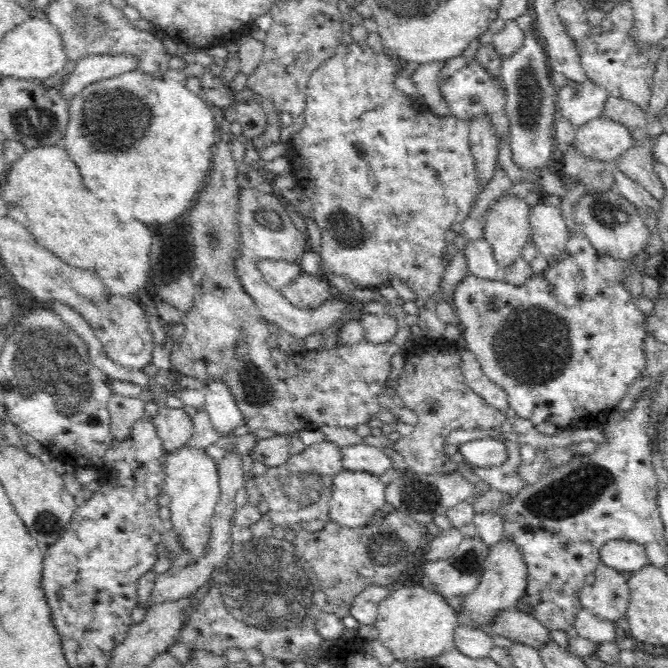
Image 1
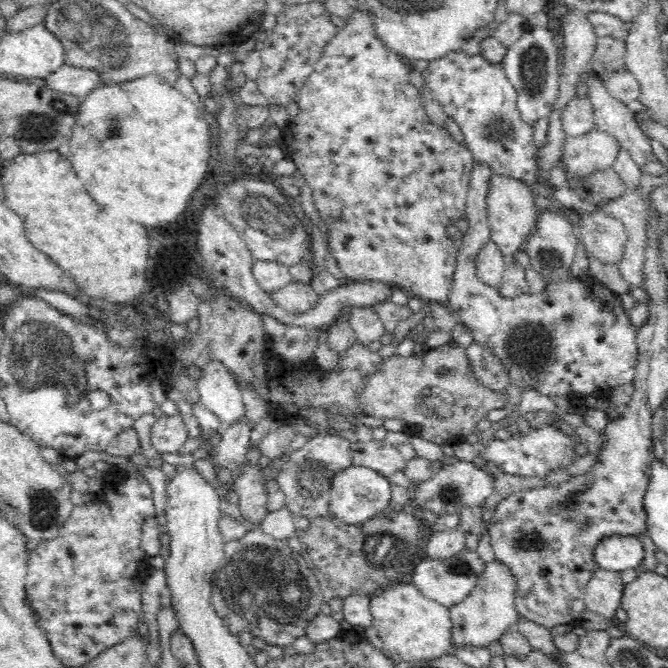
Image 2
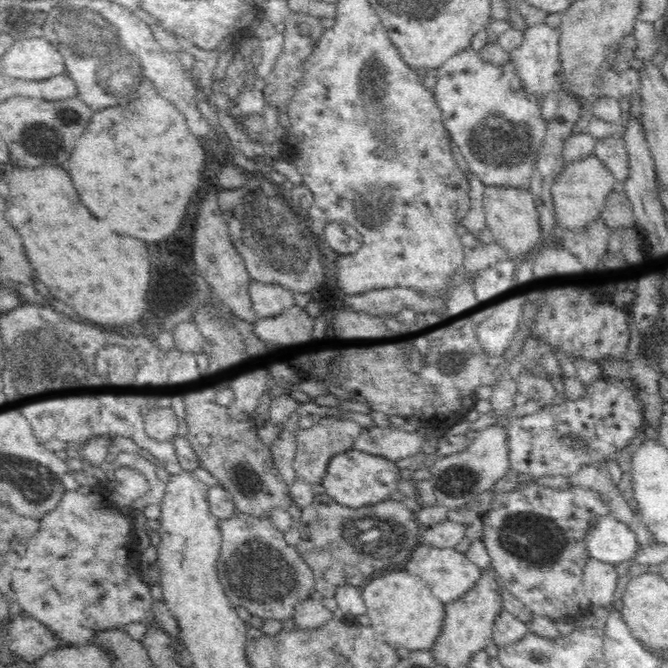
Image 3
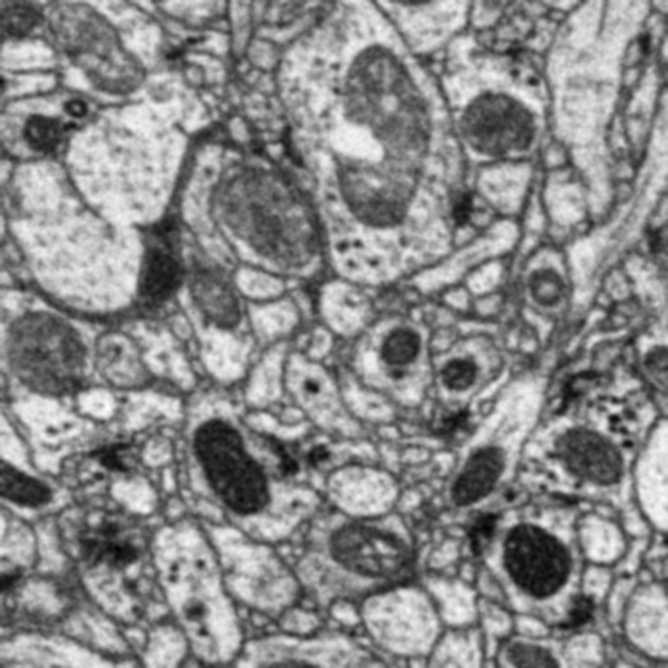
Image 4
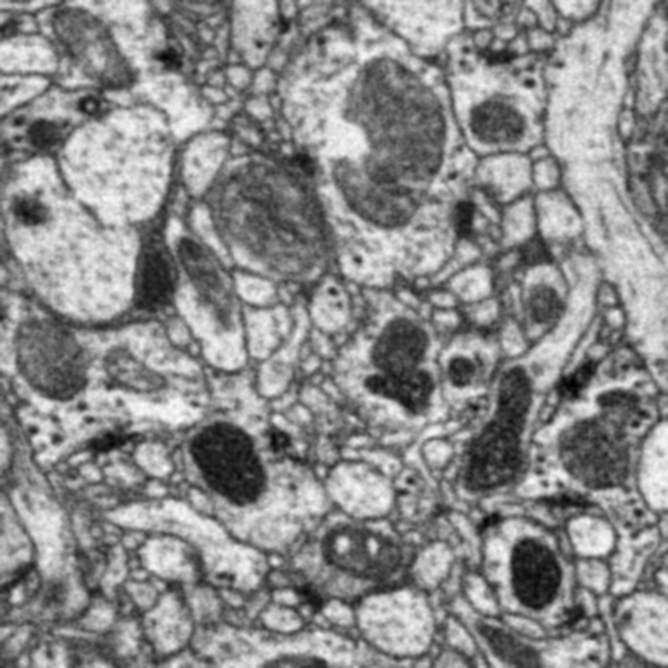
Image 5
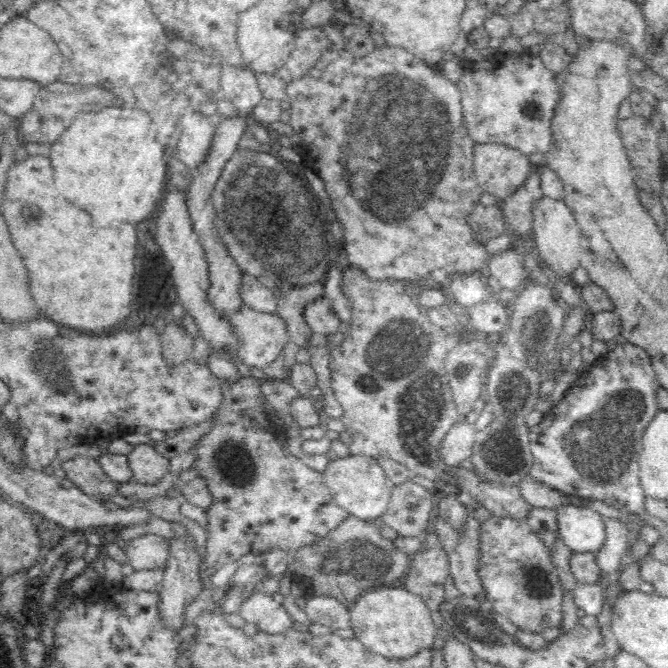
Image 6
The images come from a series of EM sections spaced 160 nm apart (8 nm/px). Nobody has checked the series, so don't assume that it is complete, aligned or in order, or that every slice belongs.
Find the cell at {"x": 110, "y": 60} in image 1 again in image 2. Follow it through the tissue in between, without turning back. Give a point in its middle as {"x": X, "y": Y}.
{"x": 79, "y": 83}

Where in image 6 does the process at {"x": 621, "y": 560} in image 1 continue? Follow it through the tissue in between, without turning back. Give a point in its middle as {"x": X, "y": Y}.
{"x": 584, "y": 531}

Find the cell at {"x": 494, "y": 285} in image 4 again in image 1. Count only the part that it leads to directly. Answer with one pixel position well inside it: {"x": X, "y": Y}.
{"x": 480, "y": 262}

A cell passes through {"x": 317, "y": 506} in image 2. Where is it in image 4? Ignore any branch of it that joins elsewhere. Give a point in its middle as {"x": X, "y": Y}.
{"x": 338, "y": 454}

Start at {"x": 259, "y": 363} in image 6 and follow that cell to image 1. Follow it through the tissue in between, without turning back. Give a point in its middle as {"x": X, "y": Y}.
{"x": 308, "y": 292}

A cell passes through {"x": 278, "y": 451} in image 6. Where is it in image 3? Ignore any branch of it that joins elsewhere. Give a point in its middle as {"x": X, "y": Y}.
{"x": 232, "y": 451}

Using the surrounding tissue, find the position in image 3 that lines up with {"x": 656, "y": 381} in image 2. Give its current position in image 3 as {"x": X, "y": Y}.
{"x": 653, "y": 367}

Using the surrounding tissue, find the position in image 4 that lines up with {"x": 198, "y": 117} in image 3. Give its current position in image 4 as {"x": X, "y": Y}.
{"x": 196, "y": 107}

